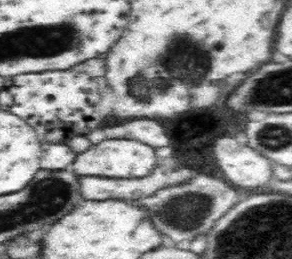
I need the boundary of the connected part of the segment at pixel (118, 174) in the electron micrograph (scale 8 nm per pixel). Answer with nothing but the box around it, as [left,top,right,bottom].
[72,139,158,180]

